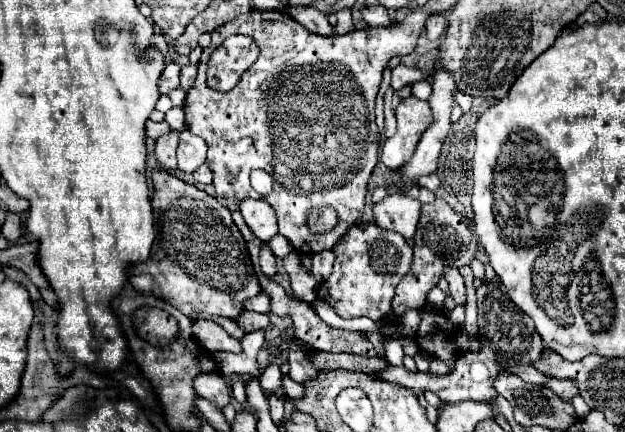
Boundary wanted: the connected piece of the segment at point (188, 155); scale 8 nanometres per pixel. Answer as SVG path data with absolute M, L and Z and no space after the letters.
M183 130L179 136L179 148L177 148L177 166L183 172L195 172L207 156L207 144L203 138L191 134L189 130Z

